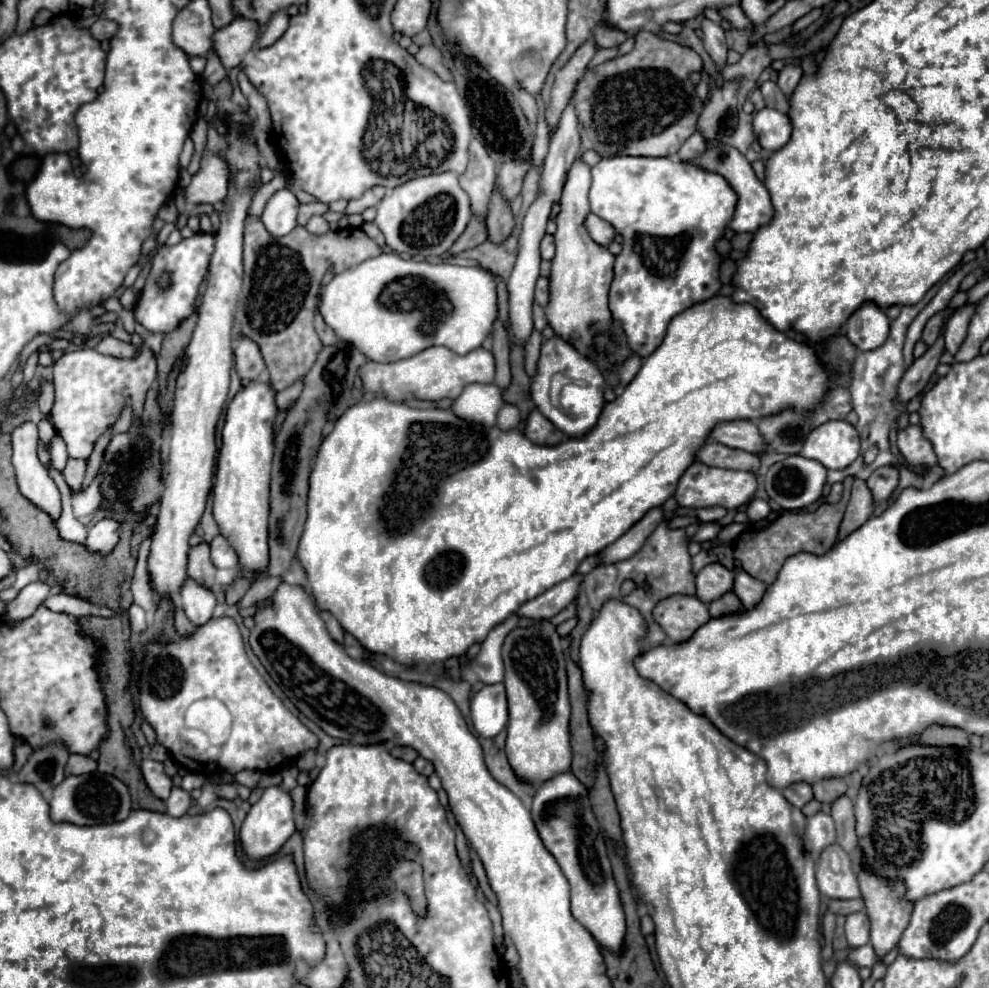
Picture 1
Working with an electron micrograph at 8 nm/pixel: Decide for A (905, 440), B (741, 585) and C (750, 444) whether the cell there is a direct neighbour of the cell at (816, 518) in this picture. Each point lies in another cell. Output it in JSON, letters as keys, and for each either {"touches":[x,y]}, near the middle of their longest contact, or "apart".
{"A":"apart","B":{"touches":[755,577]},"C":"apart"}

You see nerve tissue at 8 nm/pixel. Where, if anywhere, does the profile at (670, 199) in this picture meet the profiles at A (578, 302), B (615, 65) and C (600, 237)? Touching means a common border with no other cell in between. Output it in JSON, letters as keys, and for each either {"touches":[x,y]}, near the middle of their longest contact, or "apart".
{"A":{"touches":[609,288]},"B":{"touches":[639,155]},"C":{"touches":[605,220]}}

